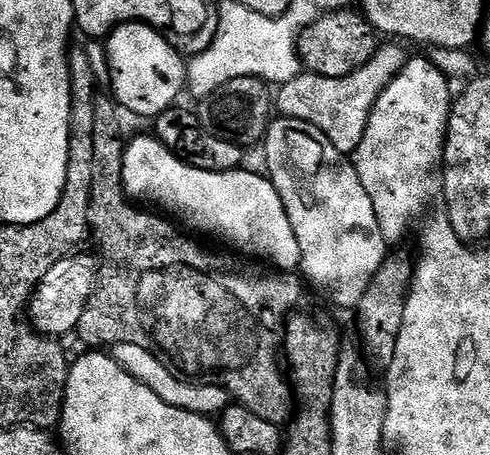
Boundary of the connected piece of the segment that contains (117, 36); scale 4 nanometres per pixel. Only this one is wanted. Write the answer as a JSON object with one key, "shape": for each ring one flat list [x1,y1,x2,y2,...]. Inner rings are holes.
{"shape":[[121,23,107,36,109,42,109,79,113,82,112,98,126,112,134,111,137,115,156,117,170,110,173,103,187,87,187,63,177,48,172,47,161,32,149,27,146,23]]}

